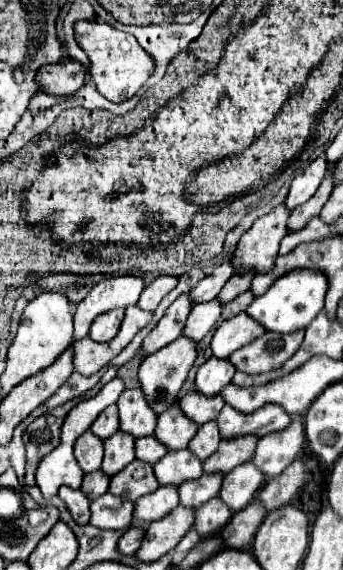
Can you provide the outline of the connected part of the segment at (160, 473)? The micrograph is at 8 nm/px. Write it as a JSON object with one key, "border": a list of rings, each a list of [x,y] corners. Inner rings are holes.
{"border":[[[188,449],[168,451],[156,465],[154,475],[160,485],[182,485],[184,481],[202,477],[202,461],[198,461]]]}

